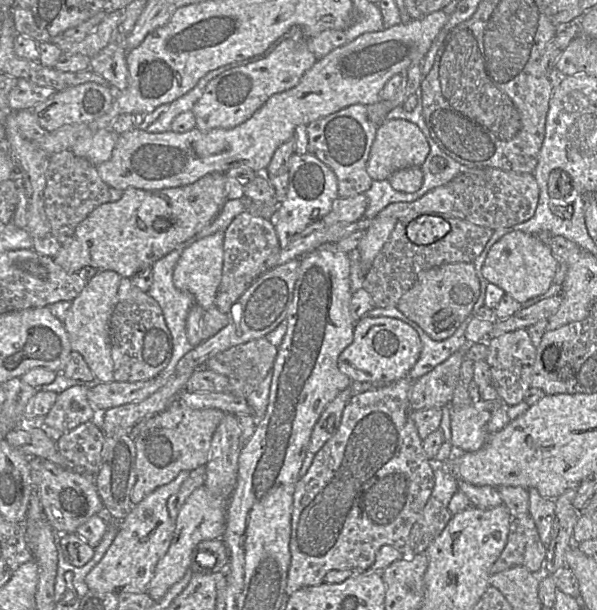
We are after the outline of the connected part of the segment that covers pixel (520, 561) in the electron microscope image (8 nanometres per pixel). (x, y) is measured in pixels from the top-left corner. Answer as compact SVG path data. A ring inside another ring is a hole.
M532 517L511 519L507 543L489 570L490 576L515 566L524 566L533 574L542 574L547 551Z

